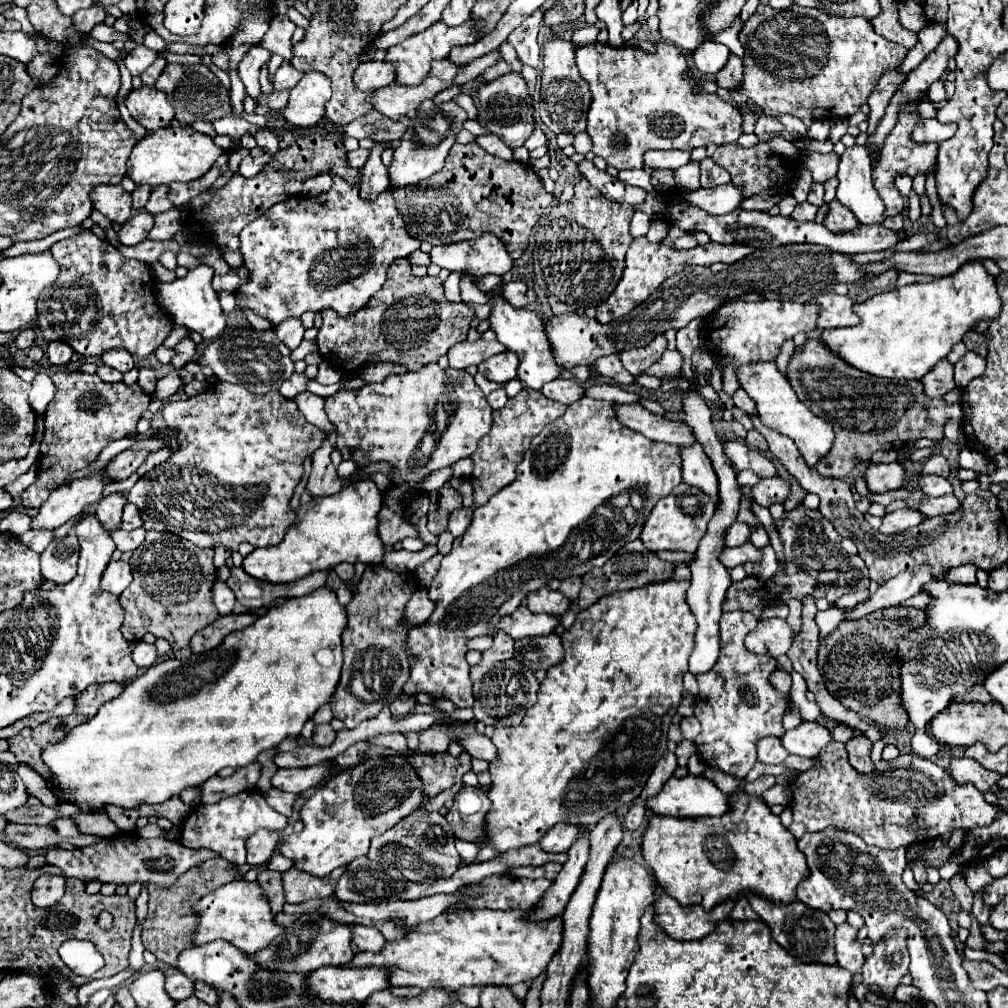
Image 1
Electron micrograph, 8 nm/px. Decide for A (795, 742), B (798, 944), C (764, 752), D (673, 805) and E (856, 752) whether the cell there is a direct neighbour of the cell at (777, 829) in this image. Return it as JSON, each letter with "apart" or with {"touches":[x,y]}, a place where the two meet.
{"A":"apart","B":{"touches":[768,899]},"C":"apart","D":{"touches":[697,817]},"E":"apart"}

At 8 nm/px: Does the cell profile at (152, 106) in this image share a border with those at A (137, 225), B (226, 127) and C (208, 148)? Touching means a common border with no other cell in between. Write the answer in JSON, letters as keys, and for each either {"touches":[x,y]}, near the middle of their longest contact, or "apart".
{"A":"apart","B":"apart","C":{"touches":[159,129]}}

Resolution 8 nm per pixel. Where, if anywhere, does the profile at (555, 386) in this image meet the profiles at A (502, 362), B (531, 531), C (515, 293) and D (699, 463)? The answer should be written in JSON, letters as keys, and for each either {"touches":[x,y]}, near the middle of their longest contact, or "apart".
{"A":"apart","B":{"touches":[576,401]},"C":"apart","D":"apart"}

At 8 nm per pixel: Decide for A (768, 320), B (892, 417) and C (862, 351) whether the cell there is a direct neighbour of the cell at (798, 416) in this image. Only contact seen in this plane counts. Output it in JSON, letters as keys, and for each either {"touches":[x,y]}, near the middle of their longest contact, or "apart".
{"A":{"touches":[755,362]},"B":{"touches":[815,415]},"C":"apart"}

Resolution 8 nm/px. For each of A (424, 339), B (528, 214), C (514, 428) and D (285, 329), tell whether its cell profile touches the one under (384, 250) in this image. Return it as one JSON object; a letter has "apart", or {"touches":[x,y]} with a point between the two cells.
{"A":{"touches":[370,297]},"B":{"touches":[401,217]},"C":"apart","D":{"touches":[286,319]}}

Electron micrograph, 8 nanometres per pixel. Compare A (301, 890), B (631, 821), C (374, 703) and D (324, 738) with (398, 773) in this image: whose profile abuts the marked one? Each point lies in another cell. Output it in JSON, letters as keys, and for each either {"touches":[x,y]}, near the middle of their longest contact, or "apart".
{"A":{"touches":[314,875]},"B":"apart","C":"apart","D":"apart"}

